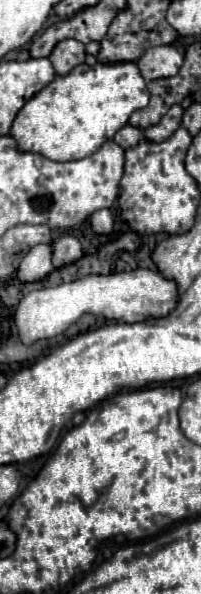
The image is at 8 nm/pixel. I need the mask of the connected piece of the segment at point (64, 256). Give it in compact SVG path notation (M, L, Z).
M63 234L61 238L57 238L53 242L53 266L55 268L71 264L71 262L79 260L81 256L83 256L81 242L71 234Z

